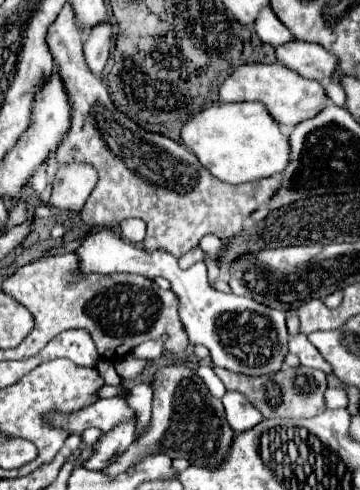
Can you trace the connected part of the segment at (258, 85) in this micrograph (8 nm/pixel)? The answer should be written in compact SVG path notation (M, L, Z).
M241 64L233 74L229 74L217 90L219 102L245 102L257 100L265 104L271 118L281 126L295 126L307 118L313 118L325 106L325 92L321 82L307 80L281 64Z

